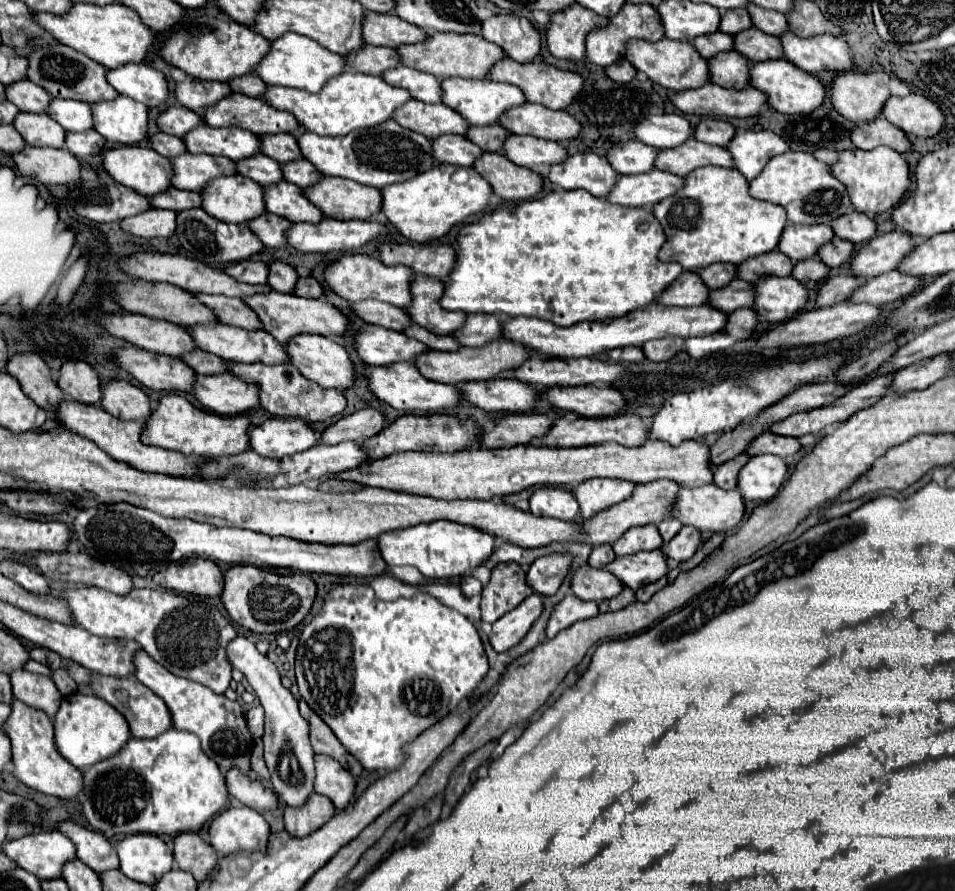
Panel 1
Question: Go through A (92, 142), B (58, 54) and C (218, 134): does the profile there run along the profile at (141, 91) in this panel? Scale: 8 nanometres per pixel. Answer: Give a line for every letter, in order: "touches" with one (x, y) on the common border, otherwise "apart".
A: apart
B: touches (110, 84)
C: apart

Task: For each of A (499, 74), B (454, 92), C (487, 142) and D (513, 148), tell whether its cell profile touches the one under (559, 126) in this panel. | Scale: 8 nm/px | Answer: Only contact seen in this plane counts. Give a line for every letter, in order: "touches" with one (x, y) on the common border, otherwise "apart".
A: touches (546, 105)
B: touches (509, 109)
C: touches (506, 128)
D: touches (540, 137)

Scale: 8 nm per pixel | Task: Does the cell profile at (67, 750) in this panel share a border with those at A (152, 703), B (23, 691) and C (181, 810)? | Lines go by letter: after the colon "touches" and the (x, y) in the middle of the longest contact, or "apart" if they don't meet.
A: touches (117, 710)
B: touches (58, 708)
C: touches (109, 757)

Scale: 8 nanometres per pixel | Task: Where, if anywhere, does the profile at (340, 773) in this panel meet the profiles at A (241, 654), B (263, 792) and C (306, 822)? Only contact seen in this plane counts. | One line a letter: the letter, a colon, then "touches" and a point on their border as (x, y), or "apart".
A: touches (315, 773)
B: apart
C: touches (326, 797)

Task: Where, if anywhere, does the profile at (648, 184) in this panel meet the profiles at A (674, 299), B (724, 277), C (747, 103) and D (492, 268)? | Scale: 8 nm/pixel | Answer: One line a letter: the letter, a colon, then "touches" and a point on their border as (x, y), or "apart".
A: apart
B: apart
C: apart
D: touches (628, 205)

